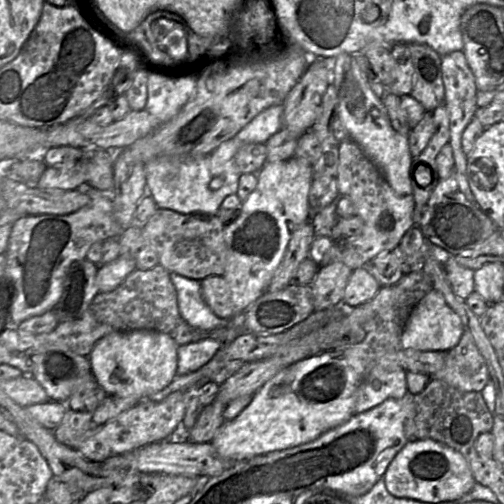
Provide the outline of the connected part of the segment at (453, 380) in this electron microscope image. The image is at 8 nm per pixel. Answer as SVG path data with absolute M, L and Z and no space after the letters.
M463 330L459 342L446 352L443 368L431 378L442 380L461 391L482 391L490 381L490 375L469 331Z

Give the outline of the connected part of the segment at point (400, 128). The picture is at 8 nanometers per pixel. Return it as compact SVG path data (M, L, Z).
M386 93L381 100L392 127L405 136L410 134L426 113L422 104L410 95Z

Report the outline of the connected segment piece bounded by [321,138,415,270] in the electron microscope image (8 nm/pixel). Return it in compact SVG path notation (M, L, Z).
M351 138L339 143L337 189L338 193L353 202L356 215L363 220L364 228L359 235L334 240L321 266L342 262L352 270L362 267L380 252L391 251L399 245L405 232L414 226L413 195L397 194L378 167Z

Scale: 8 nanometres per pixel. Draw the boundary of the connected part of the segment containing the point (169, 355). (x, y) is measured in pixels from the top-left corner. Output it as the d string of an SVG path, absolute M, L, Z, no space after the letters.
M158 331L111 332L97 341L89 356L92 374L107 395L144 400L167 387L176 377L178 347L172 337Z

